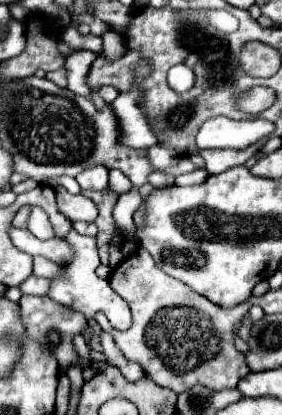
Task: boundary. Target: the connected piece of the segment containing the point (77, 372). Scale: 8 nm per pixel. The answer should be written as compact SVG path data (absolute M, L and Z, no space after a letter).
M70 367L68 371L66 371L66 375L69 377L71 382L70 393L77 393L80 395L82 386L84 384L84 379L82 375L82 370L79 367Z

